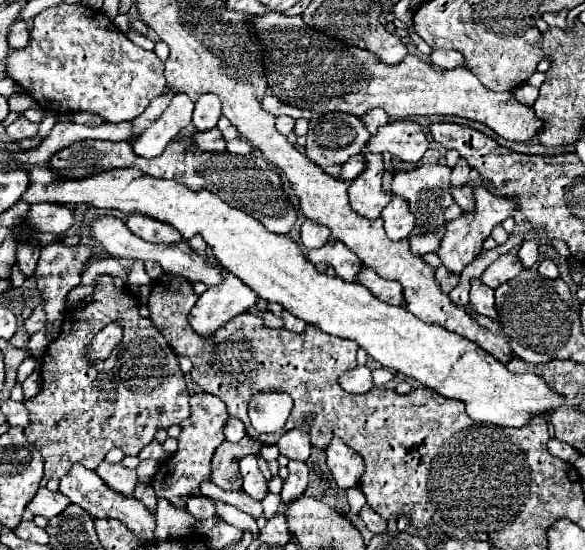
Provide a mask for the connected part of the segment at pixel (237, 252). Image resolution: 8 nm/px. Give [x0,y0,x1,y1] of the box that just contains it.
[21,164,567,428]

